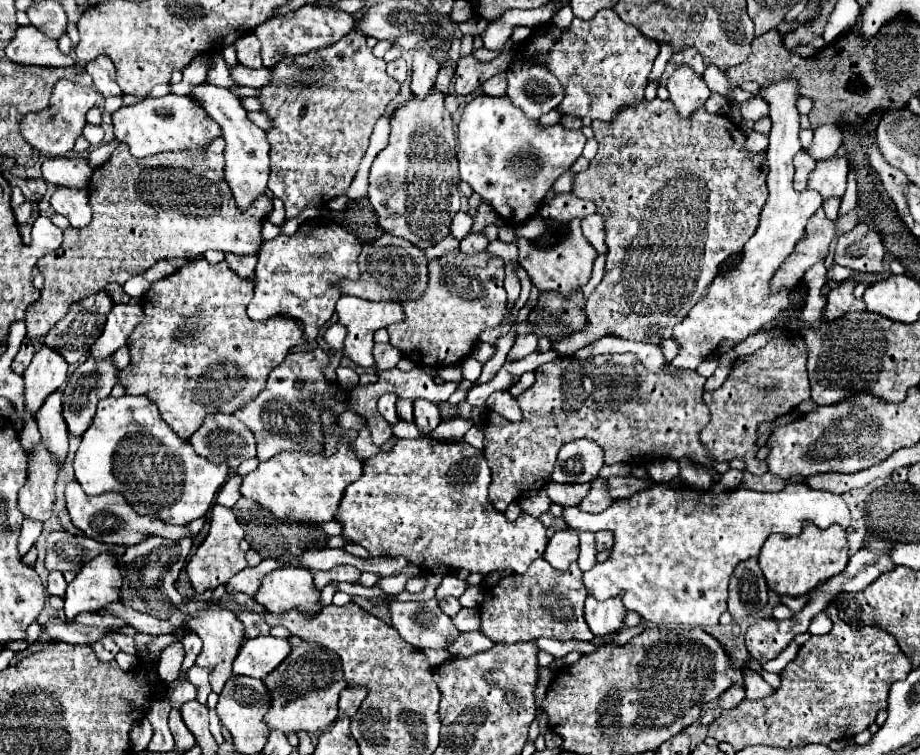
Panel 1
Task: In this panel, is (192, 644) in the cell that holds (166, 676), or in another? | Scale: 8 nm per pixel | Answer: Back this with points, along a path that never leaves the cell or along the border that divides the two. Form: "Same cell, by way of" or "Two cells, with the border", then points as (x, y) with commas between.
Two cells, with the border (179, 678), (179, 674), (181, 673), (181, 666), (185, 657), (185, 651), (183, 645), (181, 644), (181, 641)

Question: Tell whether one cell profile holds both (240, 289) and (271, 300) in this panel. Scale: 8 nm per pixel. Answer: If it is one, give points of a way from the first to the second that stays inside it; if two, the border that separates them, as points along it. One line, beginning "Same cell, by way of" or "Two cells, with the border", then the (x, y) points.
Two cells, with the border (254, 281), (254, 296), (247, 306), (249, 318), (263, 321), (273, 316), (289, 315), (302, 323), (304, 335), (308, 343)

